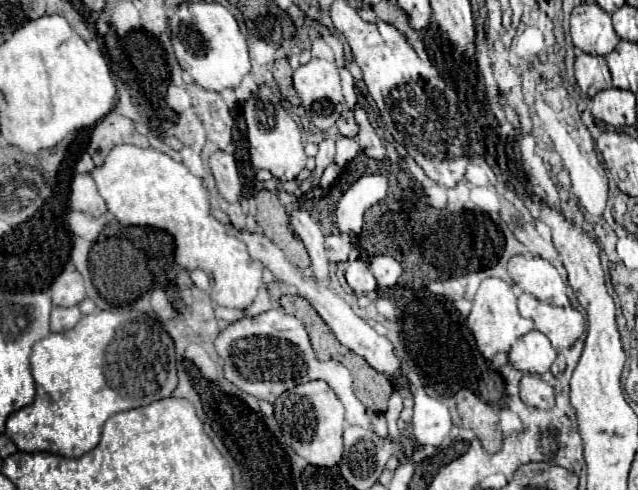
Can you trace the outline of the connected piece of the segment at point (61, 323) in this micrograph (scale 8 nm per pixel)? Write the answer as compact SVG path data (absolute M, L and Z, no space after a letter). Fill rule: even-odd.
M54 307L50 315L50 331L60 333L72 329L80 321L82 313L78 307Z

